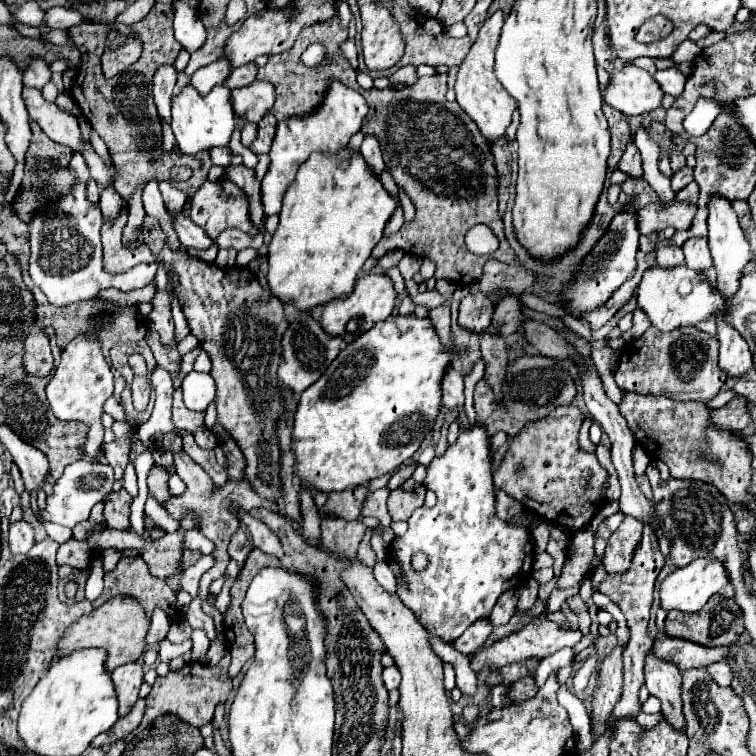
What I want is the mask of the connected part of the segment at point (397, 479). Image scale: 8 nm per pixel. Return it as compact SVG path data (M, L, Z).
M412 463L412 465L402 465L402 467L400 467L392 477L390 477L390 481L388 481L386 489L388 489L388 491L394 491L396 487L400 487L406 479L410 479L410 477L412 477L414 469L416 469L416 463Z

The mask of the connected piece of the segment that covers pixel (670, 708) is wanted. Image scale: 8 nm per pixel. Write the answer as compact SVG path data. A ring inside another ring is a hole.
M652 651L646 655L646 687L652 697L658 697L662 703L662 715L676 727L676 731L686 733L686 719L682 715L682 675L676 665L660 661Z

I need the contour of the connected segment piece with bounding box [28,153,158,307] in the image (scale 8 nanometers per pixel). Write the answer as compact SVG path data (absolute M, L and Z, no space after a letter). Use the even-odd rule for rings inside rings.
M74 153L68 169L74 173L74 185L68 195L60 195L54 203L36 211L32 221L28 223L28 241L30 241L30 277L42 289L54 305L70 305L74 301L92 299L102 289L120 289L122 293L130 293L148 285L156 277L156 263L142 263L132 267L122 275L110 275L102 269L102 213L100 205L92 205L86 201L86 181L90 179L88 167L80 153Z

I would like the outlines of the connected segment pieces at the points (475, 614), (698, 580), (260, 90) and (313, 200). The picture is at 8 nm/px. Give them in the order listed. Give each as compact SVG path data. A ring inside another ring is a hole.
M474 427L472 431L462 431L456 445L448 447L442 457L434 457L428 465L428 475L424 485L436 493L438 501L432 509L416 509L408 519L408 531L396 537L390 547L390 559L400 567L400 581L396 581L396 593L402 603L416 615L420 625L434 637L452 643L458 635L466 631L472 623L488 619L496 599L510 589L518 589L530 579L534 545L530 543L530 533L524 527L512 527L494 515L494 485L492 485L492 465L490 465L490 441L484 427ZM424 551L430 557L426 571L416 573L410 567L414 553Z
M696 559L694 563L672 571L662 581L662 609L696 613L704 603L728 583L724 563L716 559Z
M254 81L248 87L234 89L230 93L230 99L232 99L232 107L234 107L236 117L242 117L250 123L258 123L274 105L276 93L274 93L272 83Z
M340 151L338 155L314 153L298 171L296 179L288 187L280 211L278 229L268 245L268 287L282 303L292 301L296 309L308 311L316 305L326 305L332 299L348 297L354 289L358 273L372 249L384 235L384 225L392 217L396 201L382 187L380 179L368 169L360 153L350 155Z

